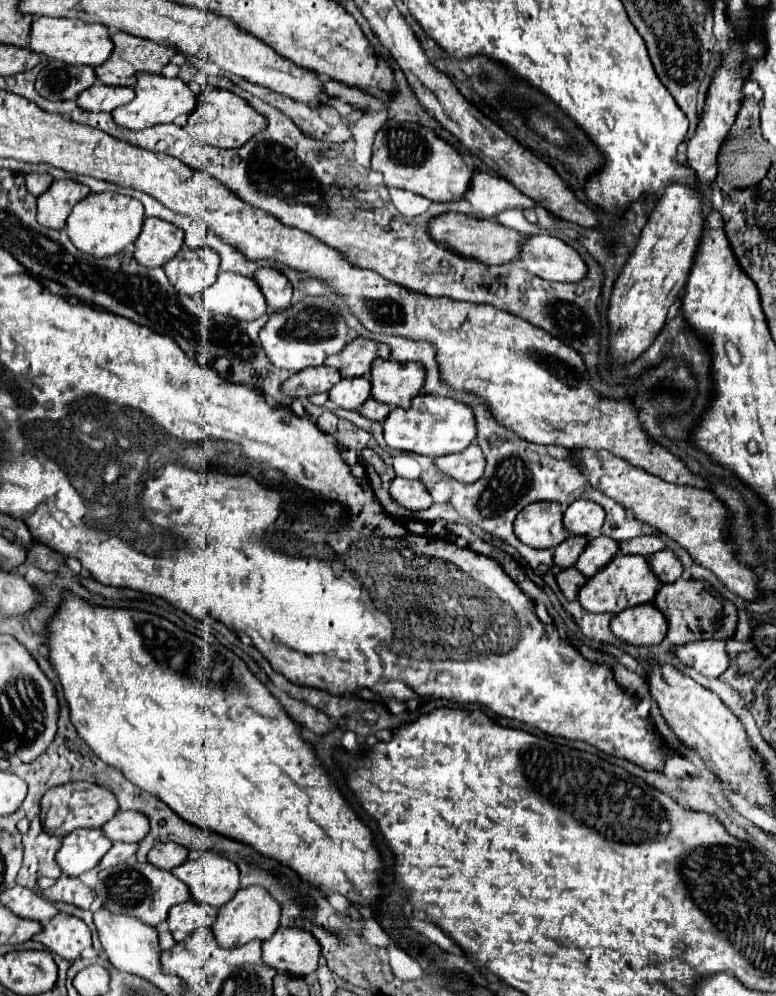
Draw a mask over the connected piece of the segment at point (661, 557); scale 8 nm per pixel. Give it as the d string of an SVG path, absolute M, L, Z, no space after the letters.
M669 549L657 551L649 559L651 559L651 565L653 565L655 573L659 575L659 579L663 583L675 583L683 575L683 571L685 571L681 561L677 559L677 555L673 551L669 551Z

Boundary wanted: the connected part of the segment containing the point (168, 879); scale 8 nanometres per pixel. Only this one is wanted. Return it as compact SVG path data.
M135 859L111 869L101 869L95 893L101 905L107 907L109 911L139 917L143 923L153 925L153 927L157 927L159 923L167 919L167 913L173 905L191 899L189 889L183 881L173 877L169 871L157 869L151 863L137 863Z

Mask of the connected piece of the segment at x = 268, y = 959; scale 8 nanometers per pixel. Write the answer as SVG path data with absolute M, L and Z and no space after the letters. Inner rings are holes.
M277 929L275 935L263 943L263 961L273 969L277 969L279 973L289 973L297 977L313 973L317 969L319 955L321 955L321 945L305 929Z

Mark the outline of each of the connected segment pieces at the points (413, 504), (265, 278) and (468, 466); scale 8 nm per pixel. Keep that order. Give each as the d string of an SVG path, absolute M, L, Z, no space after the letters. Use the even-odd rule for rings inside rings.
M397 477L397 479L393 479L389 491L391 491L391 497L399 505L403 505L411 511L423 511L423 509L429 509L433 505L431 495L427 493L425 485L421 481L415 481L415 479L411 481L411 479Z
M261 267L261 269L257 269L253 279L261 287L261 291L267 299L267 305L275 313L289 307L289 303L291 303L291 283L283 273L279 273L279 269Z
M471 443L463 453L443 455L435 459L439 471L461 483L475 483L485 471L485 457L477 443Z

